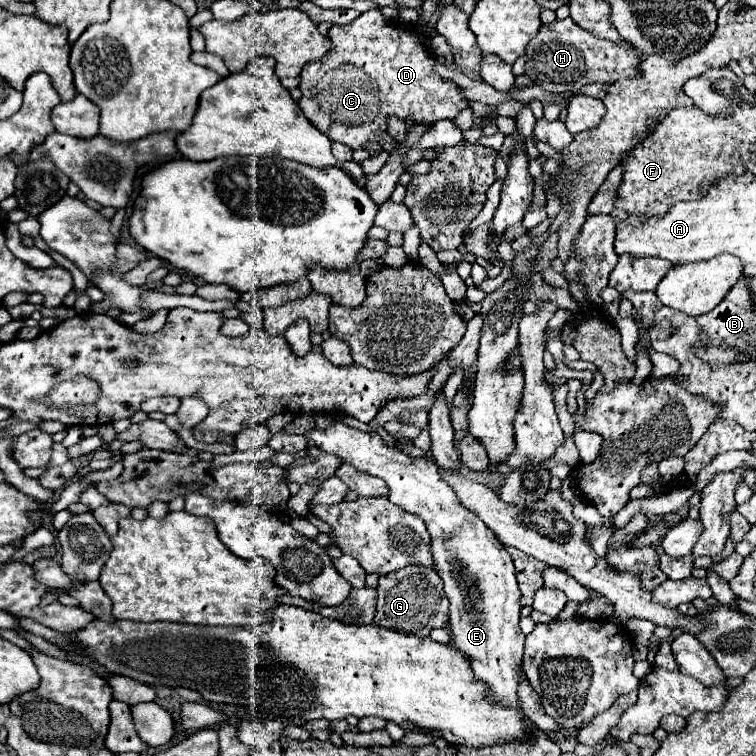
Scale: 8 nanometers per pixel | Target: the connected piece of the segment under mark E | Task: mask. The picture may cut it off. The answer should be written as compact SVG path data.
M332 421L326 429L310 427L304 431L304 437L318 449L336 455L344 465L384 479L390 489L388 499L426 523L432 537L434 569L442 577L444 593L450 599L452 645L470 661L474 677L486 685L488 703L514 707L524 713L518 699L524 657L524 633L518 627L520 589L514 563L500 539L460 505L452 487L438 477L434 459L404 455L396 447L386 447L380 435L362 433L342 421Z

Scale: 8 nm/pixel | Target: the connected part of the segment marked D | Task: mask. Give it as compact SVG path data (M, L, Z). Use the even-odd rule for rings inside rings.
M370 9L348 25L332 25L328 37L332 41L328 55L324 55L320 61L308 63L302 69L302 99L298 105L306 119L330 141L340 141L352 149L362 149L368 141L376 141L386 133L392 117L418 125L434 125L442 119L454 119L468 107L464 89L456 83L440 79L434 69L434 55L412 25L390 23L380 9ZM336 67L356 67L356 71L364 71L364 75L368 75L368 79L380 87L380 119L376 119L376 123L368 123L368 127L344 127L344 123L336 123L336 119L332 119L332 115L320 107L320 99L316 99L316 83L320 83L328 71L336 71Z

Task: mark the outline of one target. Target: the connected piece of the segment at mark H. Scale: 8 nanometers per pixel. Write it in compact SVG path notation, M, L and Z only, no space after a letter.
M570 17L562 21L556 19L552 25L542 25L540 33L532 39L532 43L528 43L526 55L526 75L550 93L578 91L580 87L592 83L612 85L618 79L640 75L642 63L642 55L632 43L614 43L608 39L594 37L582 27L578 27Z

